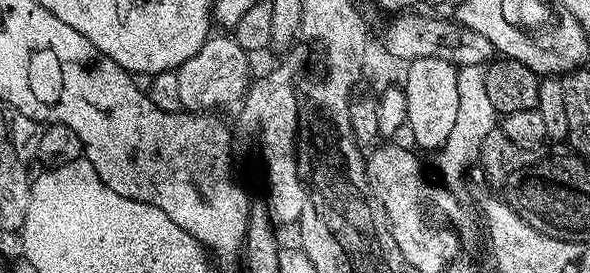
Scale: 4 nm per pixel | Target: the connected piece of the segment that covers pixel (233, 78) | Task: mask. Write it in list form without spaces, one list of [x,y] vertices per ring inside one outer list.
[[[210,36],[176,70],[178,89],[182,96],[182,107],[188,112],[212,112],[215,106],[228,106],[231,102],[239,103],[243,99],[249,85],[248,58],[249,51],[243,50],[235,37],[216,38]]]

